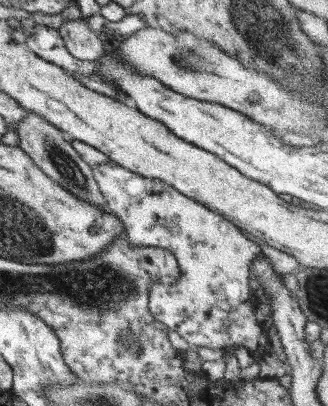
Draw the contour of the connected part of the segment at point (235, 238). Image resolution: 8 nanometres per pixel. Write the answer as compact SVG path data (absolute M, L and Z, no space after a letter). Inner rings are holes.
M108 163L91 166L91 169L109 210L124 223L128 242L139 247L165 248L172 252L179 264L180 277L174 285L152 282L148 291L148 310L152 316L168 329L178 332L194 348L225 348L230 352L243 346L256 360L272 353L268 329L256 320L254 294L250 289L251 262L262 253L260 245L248 239L231 220L184 196L162 179L146 178L120 165Z

